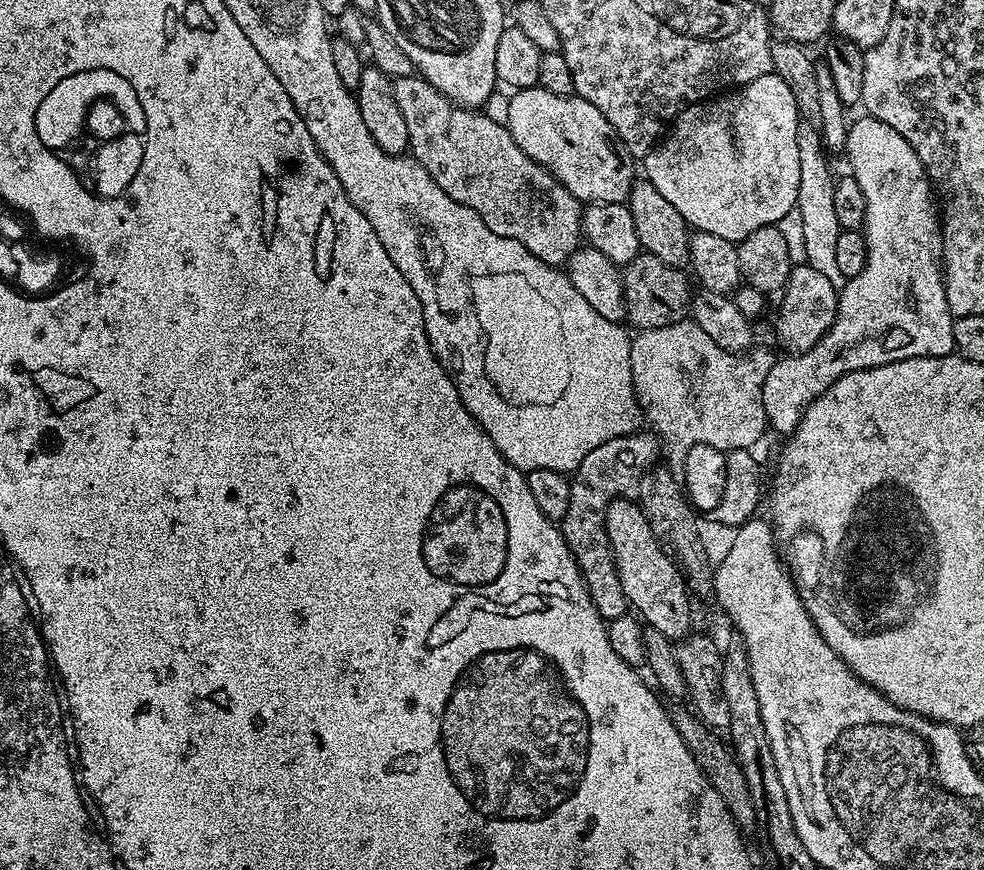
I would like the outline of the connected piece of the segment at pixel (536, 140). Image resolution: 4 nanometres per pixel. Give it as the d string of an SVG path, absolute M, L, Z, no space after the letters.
M539 86L521 88L509 96L512 97L508 100L506 127L510 130L514 142L518 142L522 154L526 154L534 162L550 170L554 178L558 178L558 182L562 182L562 186L566 186L566 190L570 190L570 194L574 194L574 198L585 205L623 204L627 201L638 172L632 169L633 157L624 151L624 145L617 140L610 122L606 122L598 106L590 106L590 102L575 94L570 96L550 94L550 90Z

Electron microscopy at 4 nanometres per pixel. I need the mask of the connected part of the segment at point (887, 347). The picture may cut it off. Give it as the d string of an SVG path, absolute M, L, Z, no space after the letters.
M867 114L861 117L861 120L851 121L846 153L852 167L850 175L858 182L864 199L862 231L868 250L866 266L862 274L851 277L839 289L836 317L826 335L810 346L810 350L781 355L781 360L780 357L773 359L770 374L766 374L766 382L762 382L762 406L771 431L792 433L805 410L846 374L906 358L950 356L956 351L954 317L944 289L942 216L932 181L918 154L914 154L914 146L910 146L894 126L886 126L886 122L878 122L878 118Z

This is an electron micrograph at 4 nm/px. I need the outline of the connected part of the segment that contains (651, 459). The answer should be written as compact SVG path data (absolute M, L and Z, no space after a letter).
M641 430L632 432L628 436L610 438L610 442L602 442L602 446L594 446L586 458L571 473L568 485L570 486L570 506L566 509L563 520L559 521L560 533L564 535L566 546L570 554L574 554L574 562L586 582L586 590L598 610L598 614L607 622L614 618L622 618L629 615L630 605L626 594L622 590L622 582L618 578L616 563L612 557L612 551L608 545L608 535L604 529L604 512L608 509L613 500L628 498L639 489L642 478L646 473L651 472L656 460L660 456L662 441L655 432L651 430Z

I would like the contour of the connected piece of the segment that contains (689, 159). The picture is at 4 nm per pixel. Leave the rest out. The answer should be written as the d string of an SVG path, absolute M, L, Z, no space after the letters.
M768 72L762 78L754 78L749 84L743 85L739 91L732 90L727 94L717 95L707 102L691 104L690 107L682 109L680 115L671 121L670 127L663 133L662 139L648 151L647 156L643 157L643 175L654 186L654 190L658 190L658 194L662 194L662 198L666 198L666 202L673 204L674 210L678 210L678 214L682 214L689 229L706 234L718 234L718 238L726 238L733 242L745 240L747 236L754 234L754 230L762 230L762 226L777 225L779 219L787 211L796 207L799 180L802 177L802 171L800 171L802 163L798 158L798 142L796 141L799 120L798 108L794 106L794 94L790 94L790 86L786 86L786 82L782 82L782 78L775 72Z

